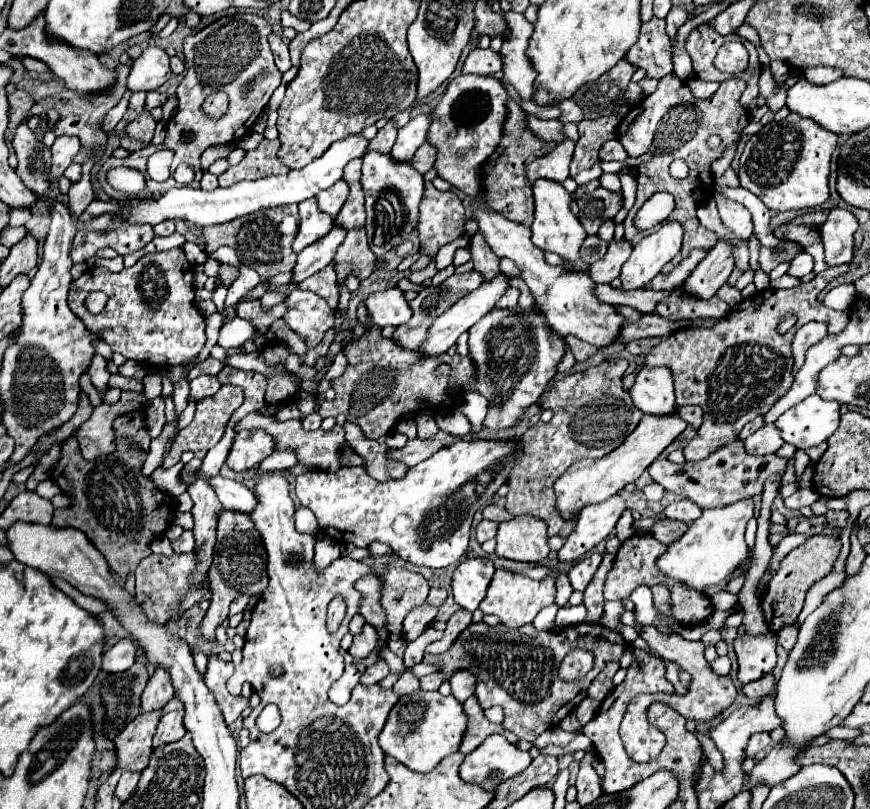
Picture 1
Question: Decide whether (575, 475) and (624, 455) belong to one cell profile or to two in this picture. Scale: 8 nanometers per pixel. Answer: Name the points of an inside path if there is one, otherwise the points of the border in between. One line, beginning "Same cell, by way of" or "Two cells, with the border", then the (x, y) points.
Same cell, by way of (600, 473)

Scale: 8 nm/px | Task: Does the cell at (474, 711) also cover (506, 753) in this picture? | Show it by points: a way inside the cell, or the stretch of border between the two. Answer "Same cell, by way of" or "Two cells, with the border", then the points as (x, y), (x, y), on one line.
Two cells, with the border (465, 755), (478, 748), (485, 741), (485, 738), (488, 738), (491, 734), (502, 734), (511, 744), (515, 745)

